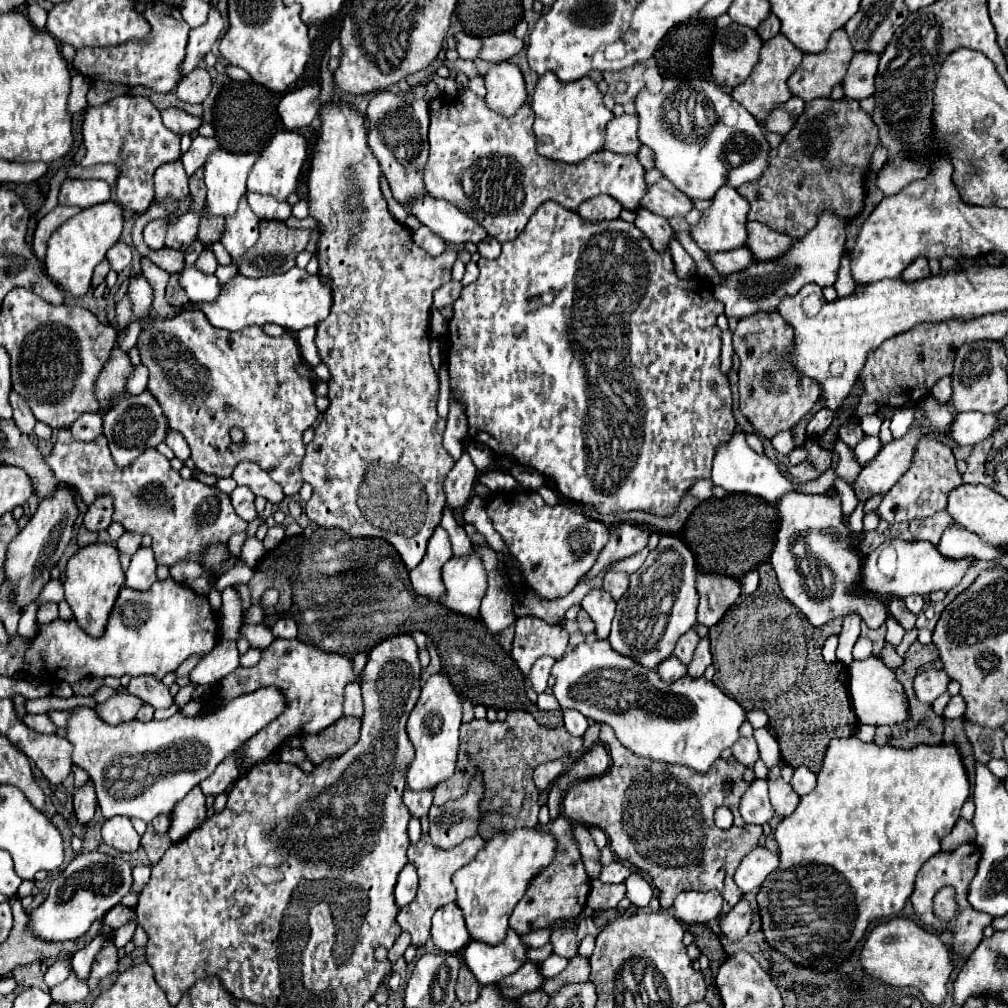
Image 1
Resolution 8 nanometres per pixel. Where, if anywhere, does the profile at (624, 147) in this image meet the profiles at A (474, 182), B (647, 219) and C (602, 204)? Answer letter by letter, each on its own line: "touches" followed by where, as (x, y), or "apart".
A: touches (618, 152)
B: apart
C: apart

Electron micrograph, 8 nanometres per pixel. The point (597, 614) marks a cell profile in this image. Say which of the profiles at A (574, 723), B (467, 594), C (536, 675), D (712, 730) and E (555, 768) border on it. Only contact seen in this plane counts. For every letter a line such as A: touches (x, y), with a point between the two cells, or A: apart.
A: apart
B: apart
C: apart
D: touches (600, 638)
E: apart

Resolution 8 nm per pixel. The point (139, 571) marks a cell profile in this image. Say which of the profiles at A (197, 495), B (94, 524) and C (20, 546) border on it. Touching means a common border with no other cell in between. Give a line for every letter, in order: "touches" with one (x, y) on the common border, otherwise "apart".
A: touches (154, 556)
B: apart
C: apart

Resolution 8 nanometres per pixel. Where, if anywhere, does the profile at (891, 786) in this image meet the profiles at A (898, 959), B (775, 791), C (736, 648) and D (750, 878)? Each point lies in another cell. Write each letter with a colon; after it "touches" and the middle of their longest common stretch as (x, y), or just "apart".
A: touches (890, 917)
B: touches (794, 808)
C: touches (827, 749)
D: touches (770, 872)

